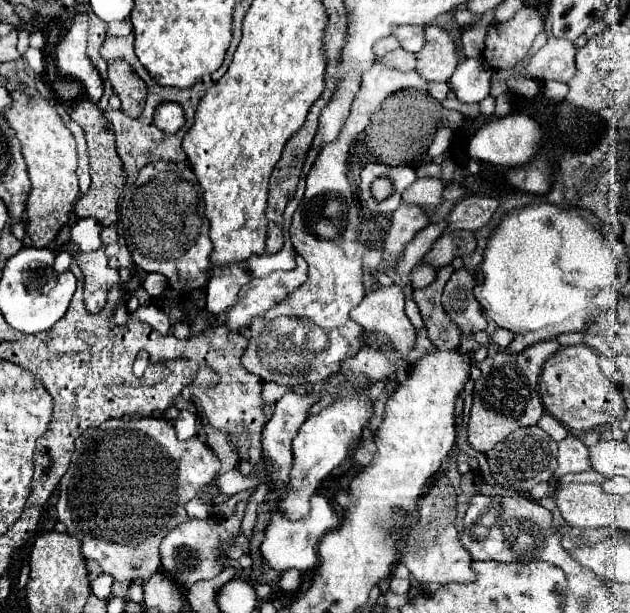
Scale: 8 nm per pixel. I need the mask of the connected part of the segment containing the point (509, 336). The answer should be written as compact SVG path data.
M495 329L493 331L493 335L491 335L491 339L501 347L501 349L505 349L511 341L513 341L513 337L515 337L515 333L511 333L511 331L507 331L507 329Z

